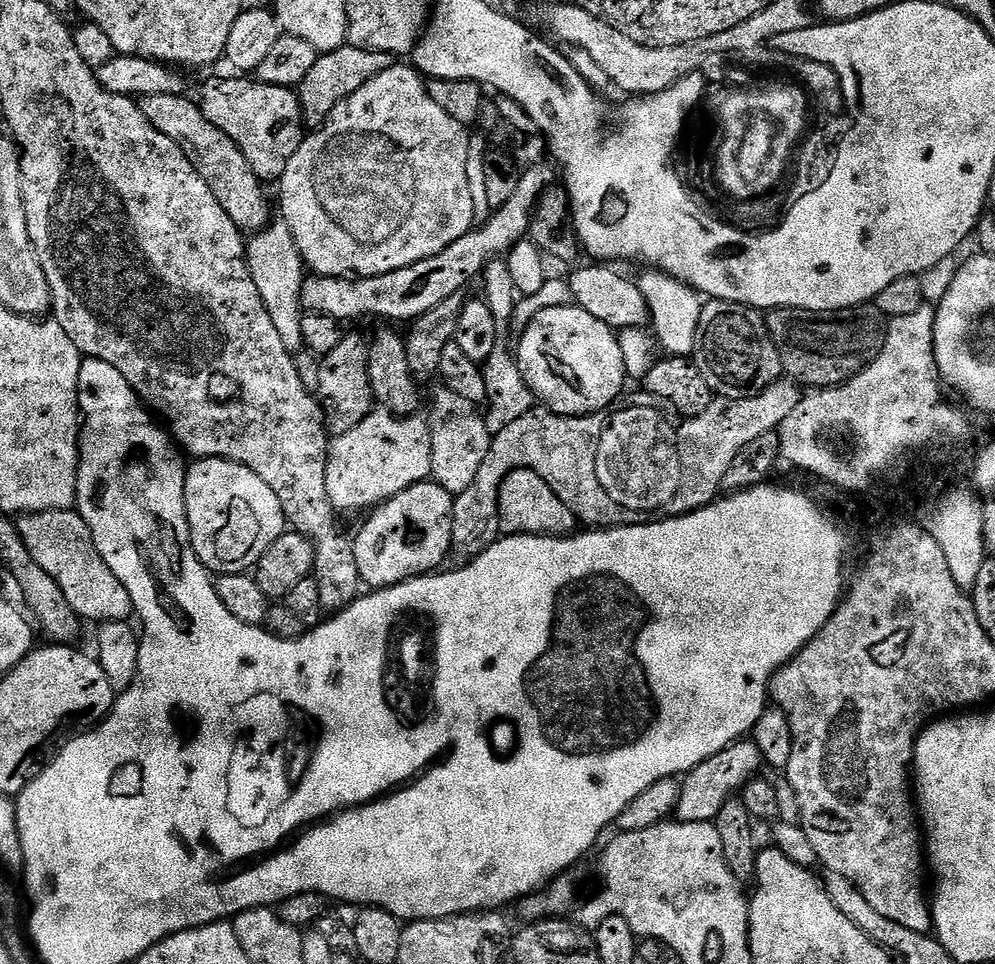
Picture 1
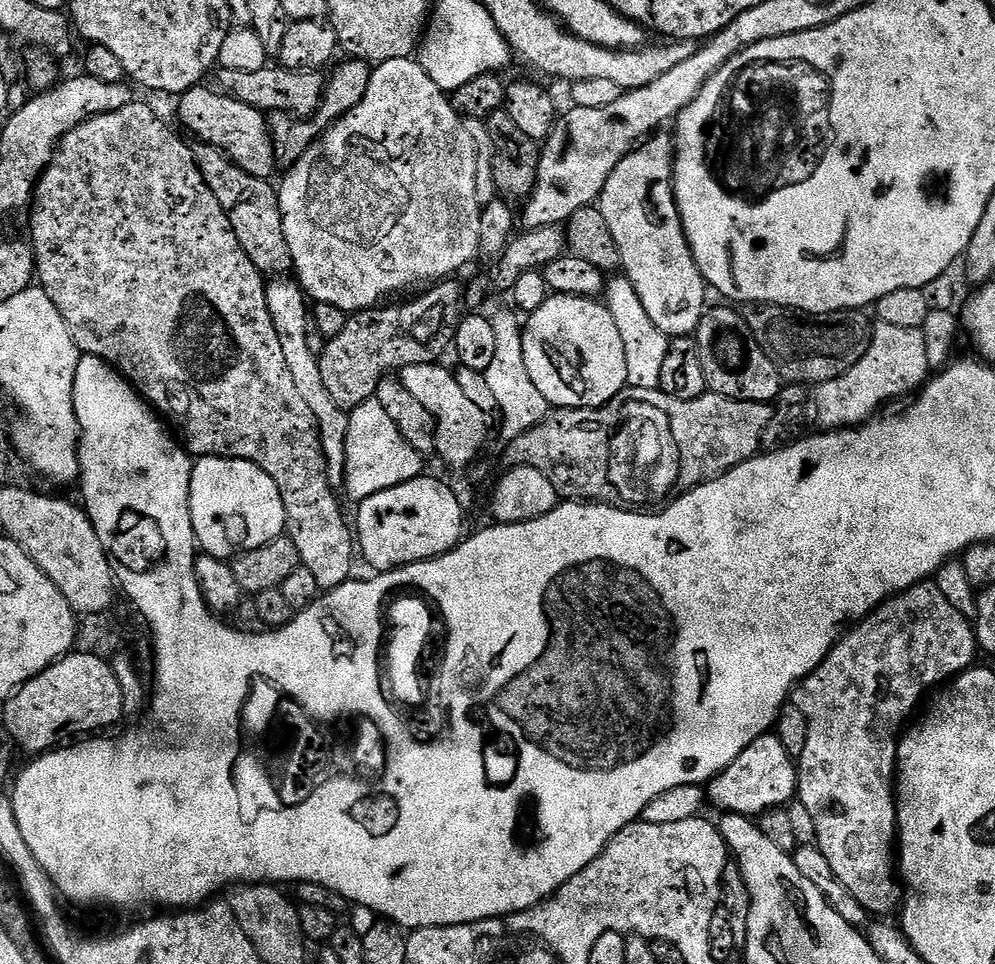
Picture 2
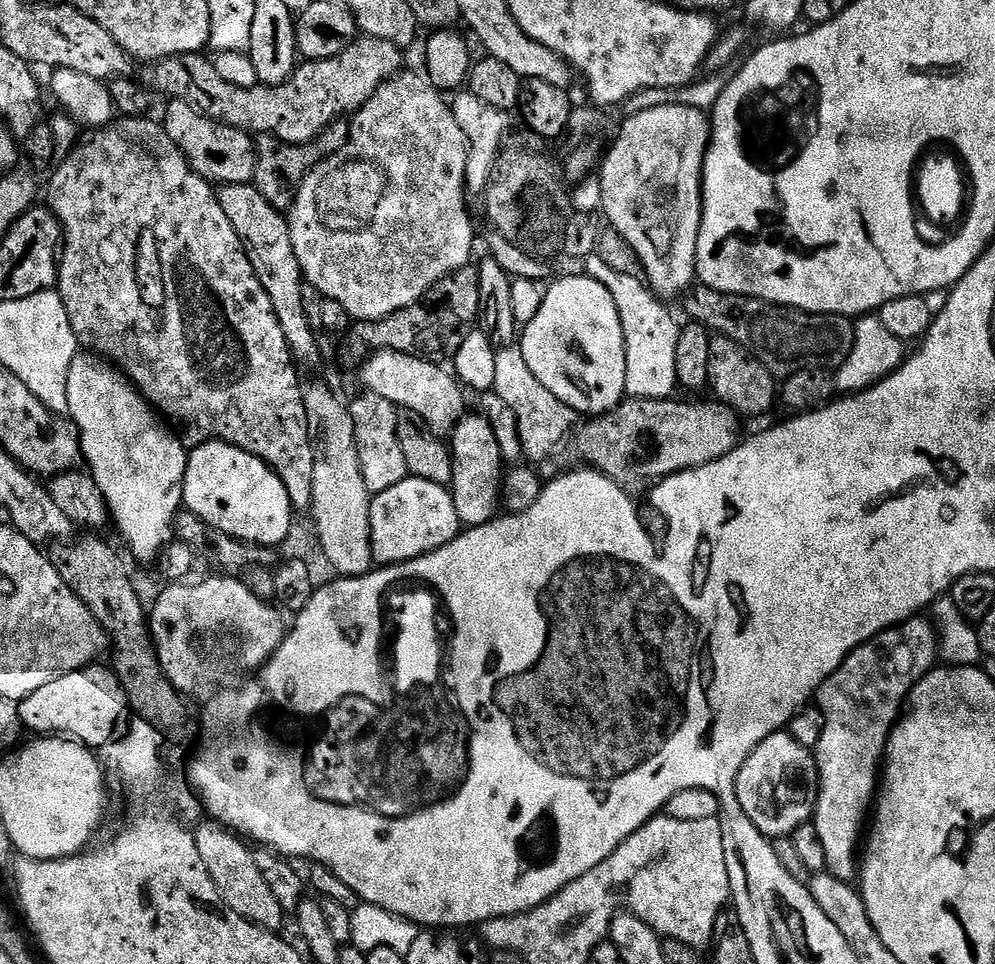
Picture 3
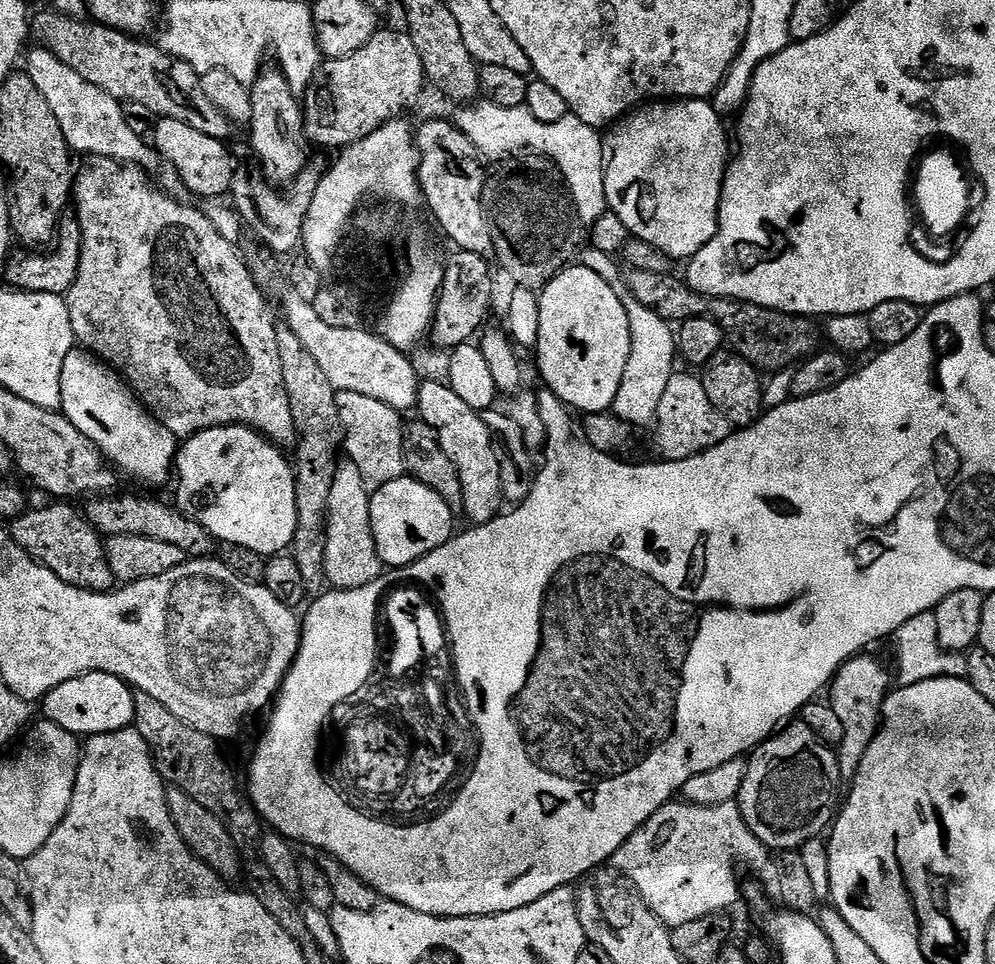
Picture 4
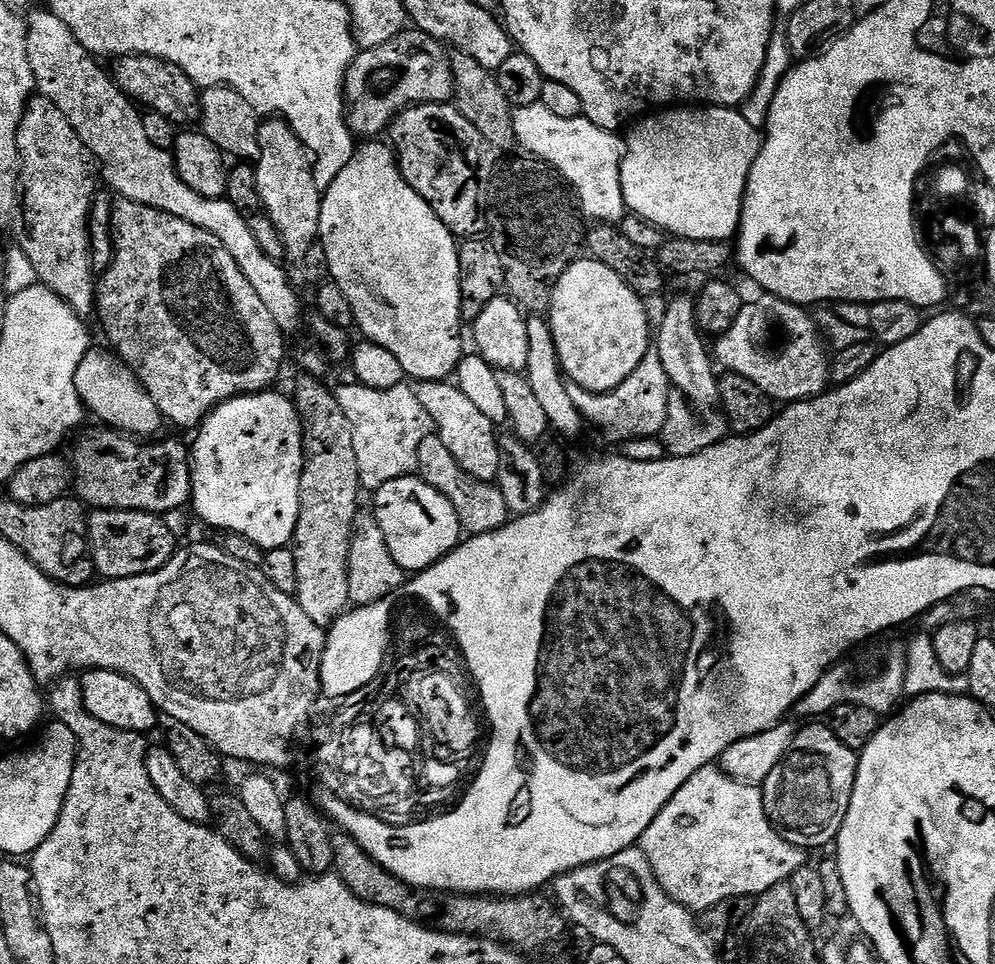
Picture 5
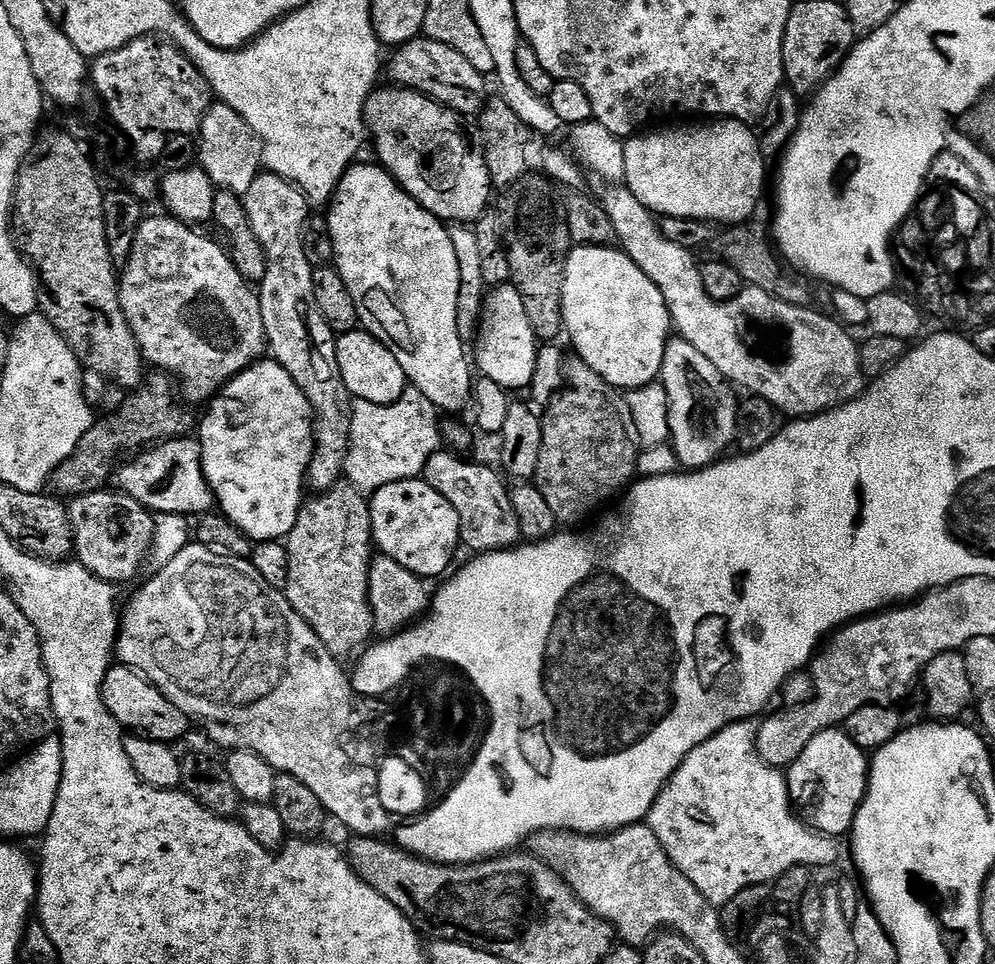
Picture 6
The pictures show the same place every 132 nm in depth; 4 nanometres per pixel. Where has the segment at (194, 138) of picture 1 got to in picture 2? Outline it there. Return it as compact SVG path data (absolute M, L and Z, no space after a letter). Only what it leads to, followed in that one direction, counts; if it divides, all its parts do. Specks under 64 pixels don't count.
M197 143L192 148L192 156L200 167L206 186L210 186L222 210L226 210L230 226L234 226L234 234L238 234L242 250L246 250L246 258L250 258L250 262L254 262L265 277L280 278L291 273L292 255L286 242L286 230L282 230L279 191L269 181L246 174L246 170L242 170L225 152L220 152L214 146Z

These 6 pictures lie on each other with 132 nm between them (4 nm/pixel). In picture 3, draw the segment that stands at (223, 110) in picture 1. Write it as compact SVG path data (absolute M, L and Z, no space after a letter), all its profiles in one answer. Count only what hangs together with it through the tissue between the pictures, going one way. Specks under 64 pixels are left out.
M175 98L167 101L162 123L166 134L182 150L188 159L188 165L206 181L216 186L225 184L250 184L256 178L256 146L253 137L247 132L219 124L209 116L200 115L200 111L187 104L185 100Z

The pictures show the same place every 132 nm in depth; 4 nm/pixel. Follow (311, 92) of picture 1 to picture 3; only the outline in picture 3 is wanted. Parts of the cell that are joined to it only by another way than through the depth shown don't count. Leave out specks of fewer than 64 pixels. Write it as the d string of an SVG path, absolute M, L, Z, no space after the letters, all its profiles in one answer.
M341 118L335 120L326 130L322 130L322 134L318 134L318 138L305 144L287 144L276 136L257 135L254 140L256 146L254 183L262 194L262 198L266 198L266 202L270 202L270 206L274 206L274 210L287 213L296 200L302 182L314 170L314 166L318 166L322 161L329 160L334 154L338 154L338 150L342 150L342 146L346 146L349 131L349 121Z

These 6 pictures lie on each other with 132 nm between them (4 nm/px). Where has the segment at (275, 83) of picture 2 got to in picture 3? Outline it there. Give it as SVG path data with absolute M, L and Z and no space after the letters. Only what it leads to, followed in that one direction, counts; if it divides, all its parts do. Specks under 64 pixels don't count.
M361 35L350 46L346 46L342 54L334 54L334 58L304 60L293 70L291 78L278 86L272 88L268 84L259 83L252 88L243 88L225 82L218 75L215 63L209 57L207 60L207 55L191 52L185 56L171 56L159 61L151 69L151 72L153 71L152 84L158 91L165 92L165 97L185 100L187 104L191 104L200 111L200 115L209 116L211 120L216 120L219 124L225 124L249 134L276 136L287 144L305 144L318 138L318 134L322 134L322 130L329 128L335 120L355 114L362 106L366 106L366 102L370 102L374 93L401 71L400 63L403 62L404 56L405 53L397 44L382 42L380 38L373 36Z

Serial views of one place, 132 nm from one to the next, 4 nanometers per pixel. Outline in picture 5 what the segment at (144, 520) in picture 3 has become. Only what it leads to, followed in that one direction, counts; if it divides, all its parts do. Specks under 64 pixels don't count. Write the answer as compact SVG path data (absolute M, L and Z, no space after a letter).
M89 347L82 362L78 362L78 374L74 374L74 386L85 409L91 415L93 412L104 423L101 425L115 426L125 434L135 434L140 438L155 437L159 433L156 431L162 426L165 427L164 415L160 413L154 398L150 398L135 373L114 351L104 348Z

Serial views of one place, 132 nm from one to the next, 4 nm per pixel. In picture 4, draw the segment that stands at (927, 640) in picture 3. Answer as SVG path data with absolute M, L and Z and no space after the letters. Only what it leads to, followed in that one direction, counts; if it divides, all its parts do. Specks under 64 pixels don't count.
M861 654L847 660L836 671L830 685L831 706L838 714L838 718L842 718L842 724L846 726L846 734L842 736L842 742L838 745L840 771L844 774L855 774L860 769L862 758L866 758L866 750L870 750L870 742L874 742L874 738L880 733L884 703L894 684L890 668L868 655L872 654Z

